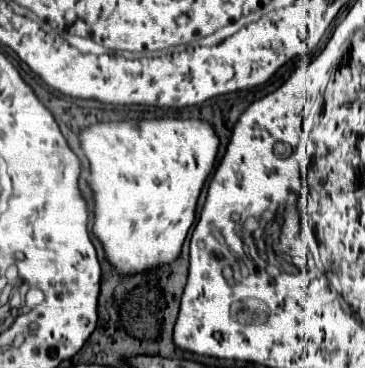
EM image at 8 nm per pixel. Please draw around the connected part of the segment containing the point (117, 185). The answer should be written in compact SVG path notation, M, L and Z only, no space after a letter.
M179 118L128 119L109 124L101 122L81 130L81 144L91 162L91 186L95 190L93 232L103 242L107 260L119 270L121 276L147 272L161 264L173 262L181 252L189 226L195 220L197 198L215 164L219 138L213 126L203 120L179 120Z

